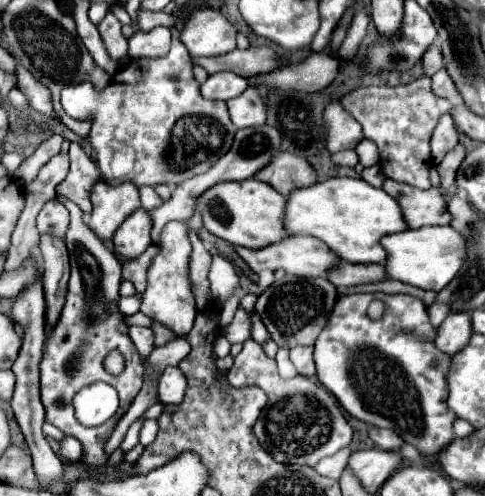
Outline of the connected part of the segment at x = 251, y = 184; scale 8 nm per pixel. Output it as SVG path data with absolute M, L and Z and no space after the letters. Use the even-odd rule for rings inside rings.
M246 179L246 181L224 181L218 183L210 189L206 189L198 199L196 199L196 211L202 215L204 227L232 243L232 245L242 245L250 249L260 249L270 243L280 241L288 233L282 227L282 215L284 215L284 197L268 187L268 183L262 183L258 179Z

